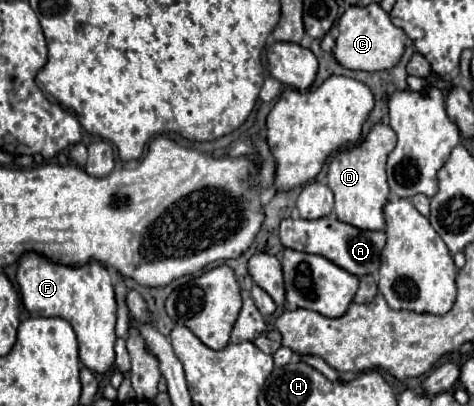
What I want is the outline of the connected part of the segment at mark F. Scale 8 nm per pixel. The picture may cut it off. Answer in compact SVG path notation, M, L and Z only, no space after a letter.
M25 253L19 261L17 283L23 305L29 313L41 317L61 317L71 323L79 341L79 359L93 373L105 373L115 361L115 293L109 271L99 263L83 267L65 267L51 263L43 255Z

